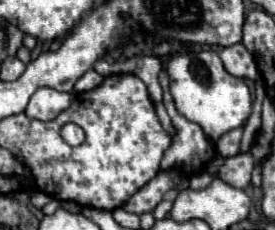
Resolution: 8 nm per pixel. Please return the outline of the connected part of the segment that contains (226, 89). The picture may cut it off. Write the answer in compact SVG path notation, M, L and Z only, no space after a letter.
M208 49L188 55L176 55L168 63L168 75L170 93L174 97L178 113L188 121L198 123L212 143L216 143L224 133L246 125L252 113L250 89L244 79L234 77L224 69L216 51Z

